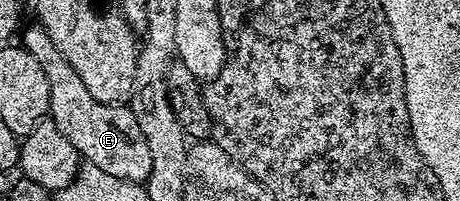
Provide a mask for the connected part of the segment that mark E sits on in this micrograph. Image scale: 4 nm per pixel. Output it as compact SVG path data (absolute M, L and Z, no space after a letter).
M39 25L25 26L22 46L28 50L30 57L42 65L42 73L46 73L46 81L50 85L50 101L48 102L48 115L74 145L74 149L87 162L98 165L102 173L110 173L110 177L118 177L122 181L147 184L150 177L150 145L146 145L146 137L142 129L138 129L138 121L134 117L131 106L118 103L103 103L90 97L90 89L82 85L82 77L70 69L70 61L58 53L54 41L46 33L46 29Z

